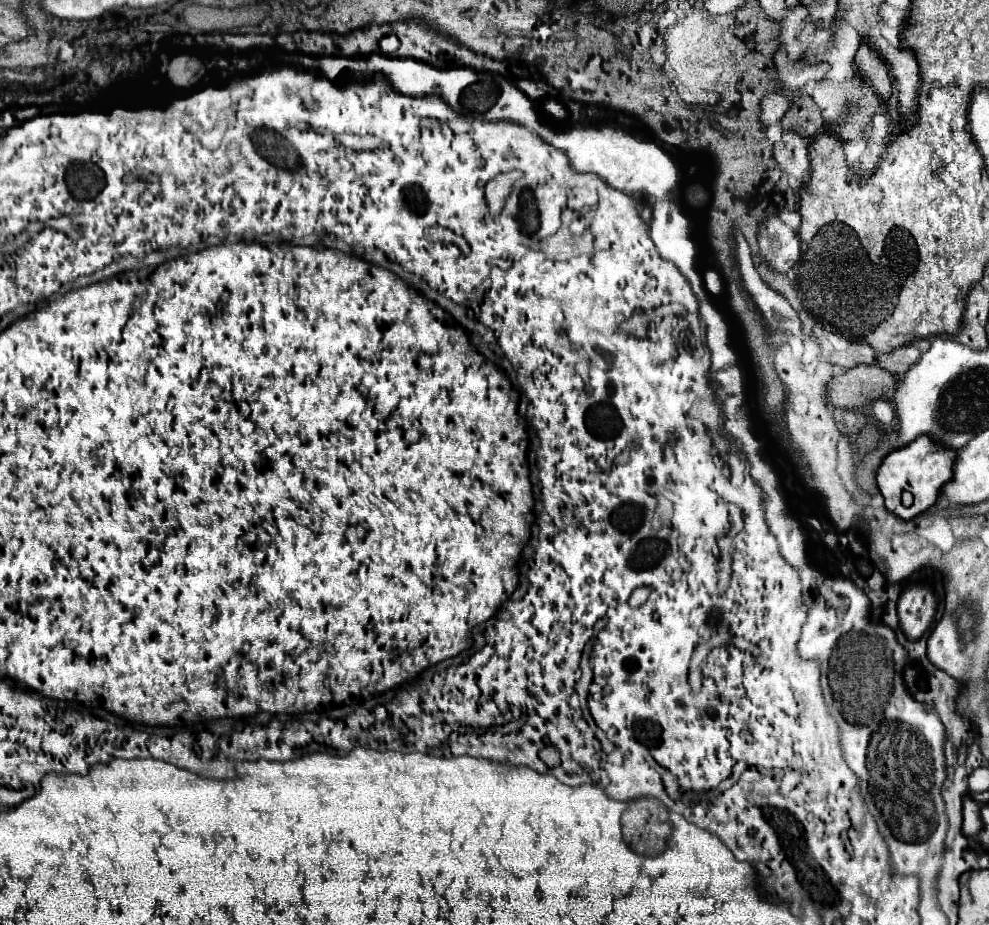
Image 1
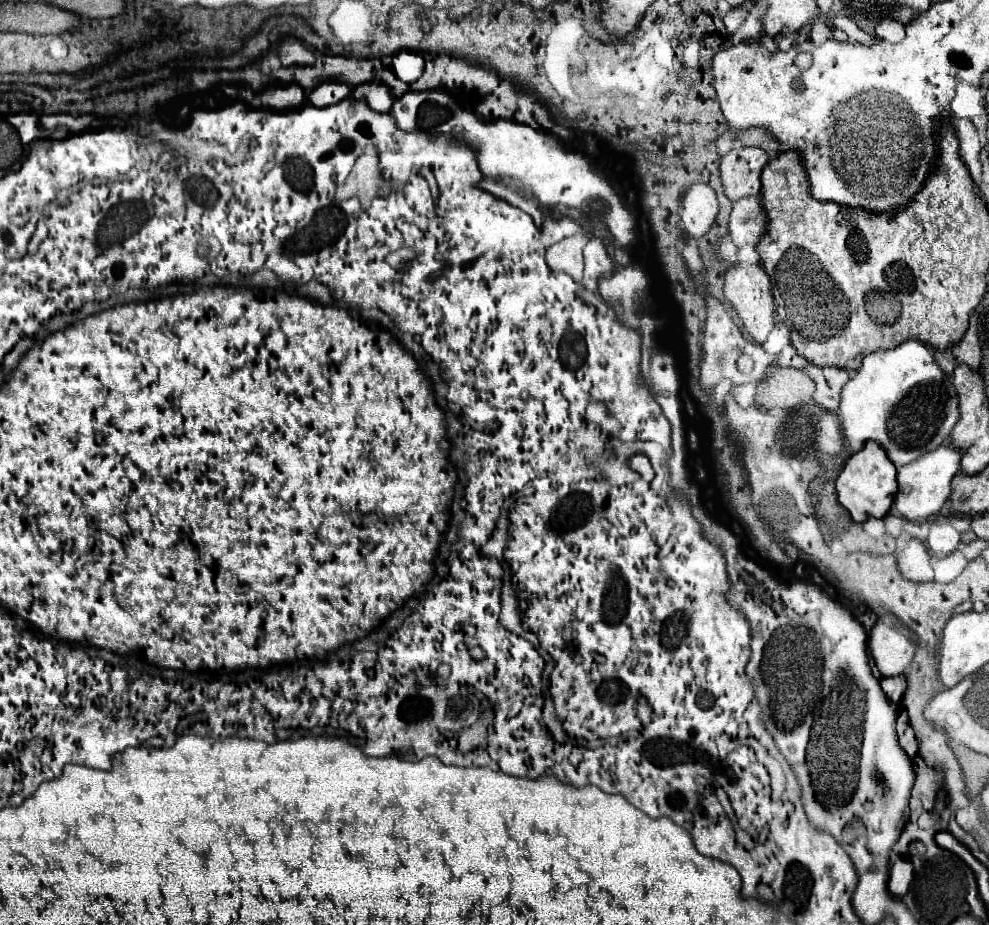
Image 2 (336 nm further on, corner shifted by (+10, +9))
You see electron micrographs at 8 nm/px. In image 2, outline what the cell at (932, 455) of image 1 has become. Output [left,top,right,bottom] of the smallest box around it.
[836,442,896,522]

